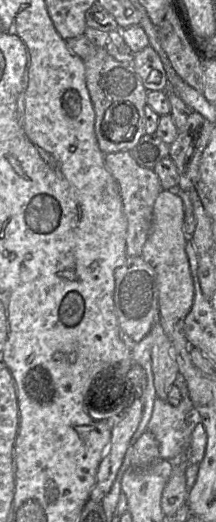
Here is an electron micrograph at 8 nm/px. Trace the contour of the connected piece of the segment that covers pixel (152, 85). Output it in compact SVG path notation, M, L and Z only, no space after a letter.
M151 46L135 54L133 67L148 91L170 89L161 59Z

